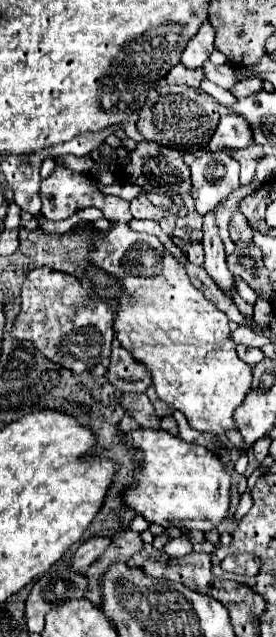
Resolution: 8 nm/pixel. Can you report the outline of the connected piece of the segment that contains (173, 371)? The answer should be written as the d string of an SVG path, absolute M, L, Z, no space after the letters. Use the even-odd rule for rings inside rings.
M57 164L55 172L41 180L39 196L43 202L41 214L47 220L65 220L81 208L95 206L111 222L105 236L89 250L89 258L95 268L115 276L117 284L125 290L115 292L89 282L89 298L117 300L117 314L113 318L115 338L137 362L145 364L157 396L183 412L195 430L219 438L227 428L235 428L231 414L249 392L251 370L245 368L247 364L237 356L235 344L229 338L227 316L189 284L185 266L165 250L159 238L133 232L129 228L133 218L129 202L103 194L93 184L91 174Z

